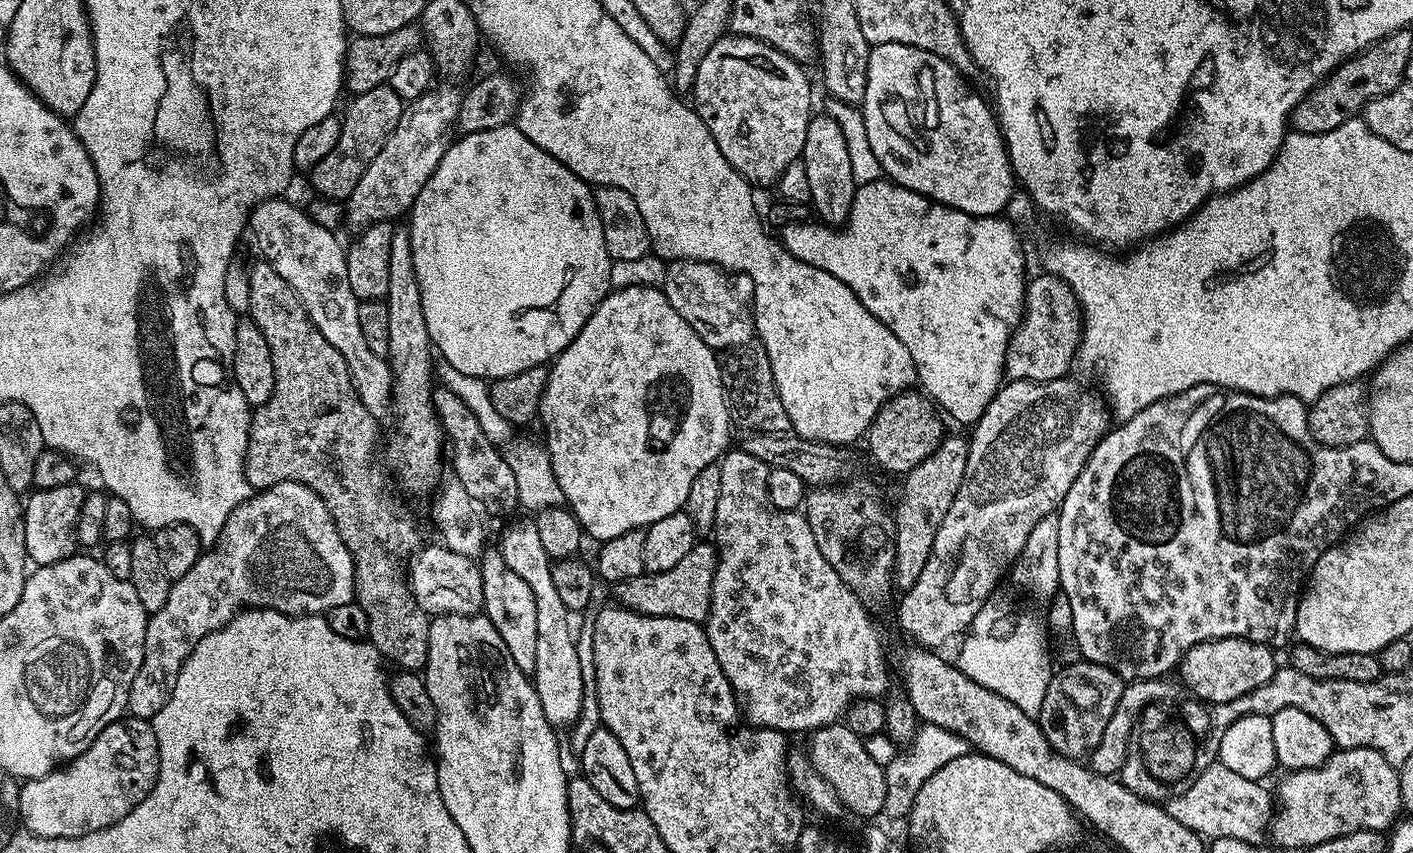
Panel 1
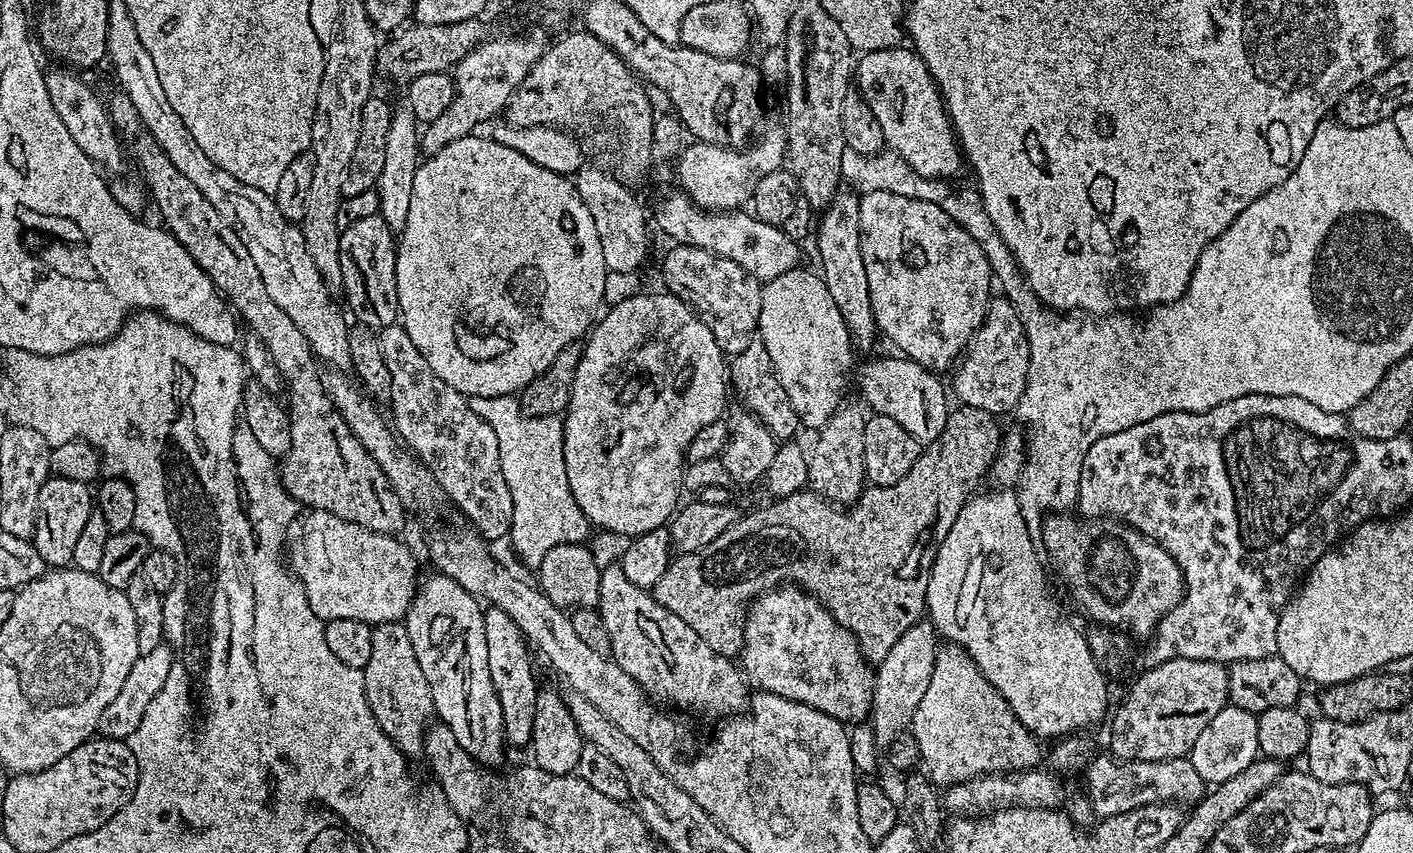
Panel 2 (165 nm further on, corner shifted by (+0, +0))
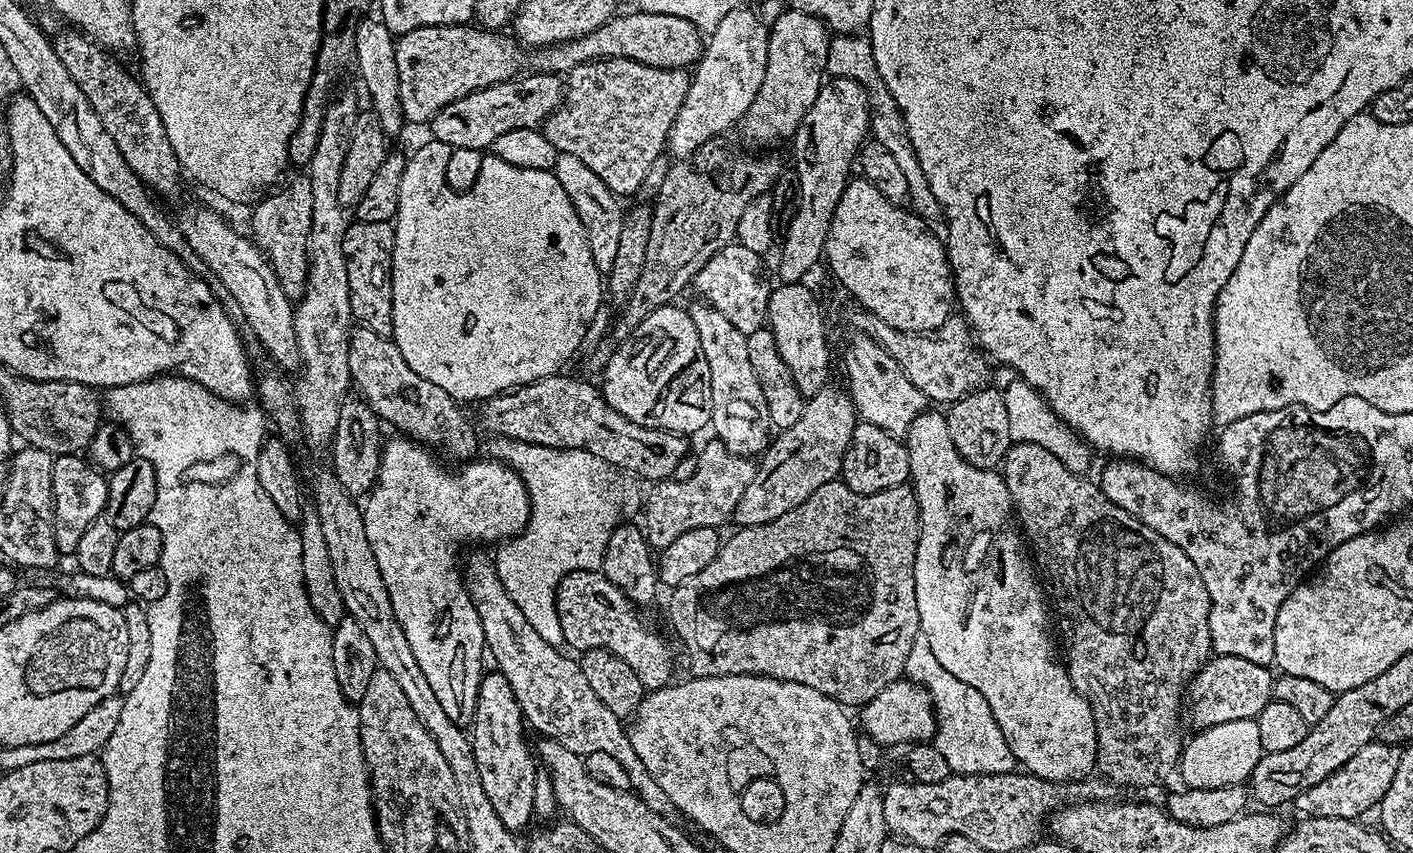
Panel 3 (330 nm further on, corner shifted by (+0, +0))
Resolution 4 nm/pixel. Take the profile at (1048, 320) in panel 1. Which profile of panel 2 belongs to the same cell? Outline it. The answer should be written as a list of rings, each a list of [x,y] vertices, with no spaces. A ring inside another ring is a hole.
[[[1000,294],[995,298],[989,300],[988,302],[988,313],[984,315],[984,321],[980,323],[980,328],[977,330],[975,336],[972,337],[970,343],[968,343],[968,347],[964,349],[962,353],[962,359],[955,365],[954,373],[956,372],[956,377],[952,380],[952,388],[951,391],[954,393],[956,391],[956,396],[961,405],[966,408],[977,408],[978,410],[986,410],[990,413],[991,416],[1000,418],[1003,417],[1003,412],[1011,413],[1013,409],[1015,409],[1016,405],[1020,403],[1020,399],[1022,398],[1022,394],[1026,390],[1026,382],[1028,381],[1028,367],[1030,366],[1030,362],[1032,361],[1031,356],[1028,354],[1028,335],[1025,332],[1024,324],[1020,320],[1019,316],[1016,314],[1016,307],[1012,305],[1011,300],[1008,299],[1007,296]]]

